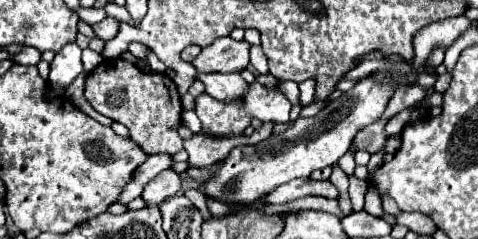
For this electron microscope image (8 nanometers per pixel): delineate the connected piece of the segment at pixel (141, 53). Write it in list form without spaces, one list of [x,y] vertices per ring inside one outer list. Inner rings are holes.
[[[132,42],[128,47],[129,52],[131,52],[136,58],[136,65],[141,68],[145,63],[148,62],[147,54],[148,47],[140,42]]]

